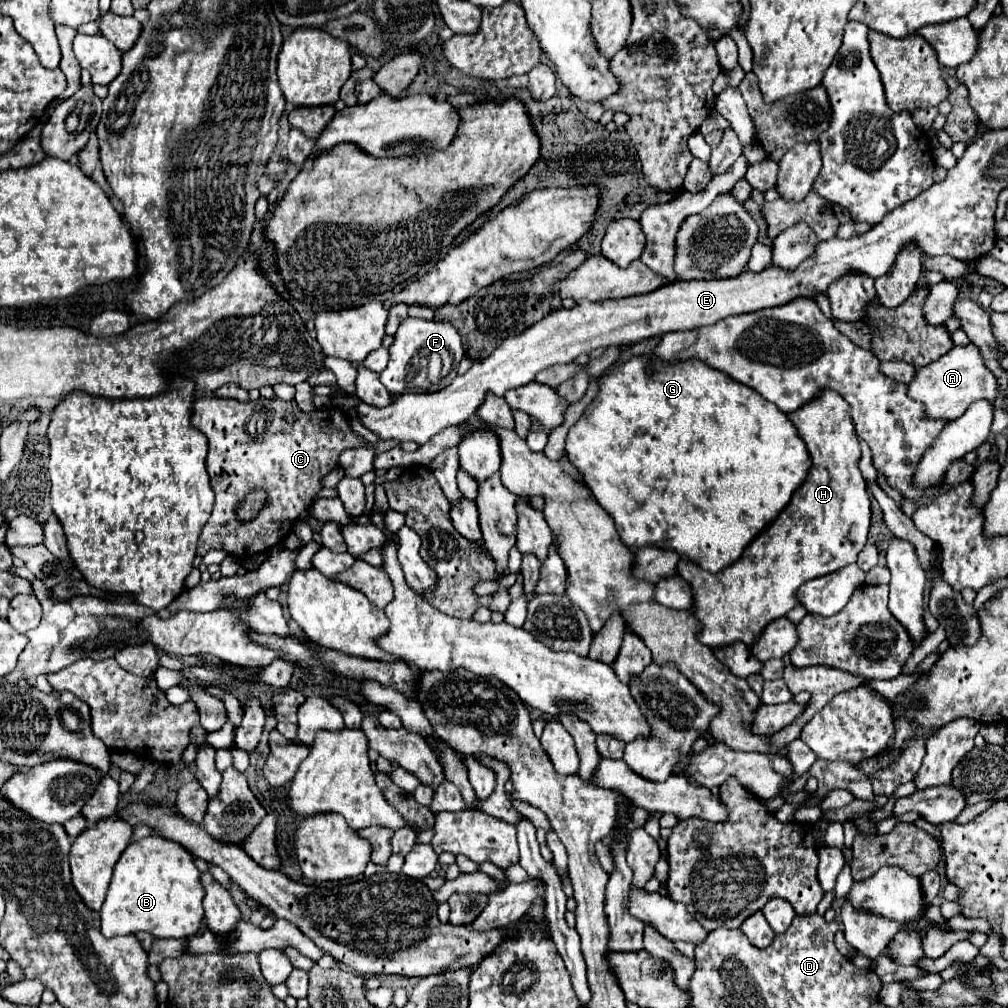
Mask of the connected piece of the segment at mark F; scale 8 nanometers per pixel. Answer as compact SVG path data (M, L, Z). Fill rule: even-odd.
M405 318L405 322L397 328L397 334L393 336L389 354L391 354L389 364L381 372L381 382L389 392L405 394L405 392L437 392L445 388L457 376L457 368L465 352L461 346L461 338L451 324L421 318ZM413 356L419 356L419 370L415 370L411 364Z

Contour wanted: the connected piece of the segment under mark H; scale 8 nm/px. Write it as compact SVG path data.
M825 392L809 408L791 412L789 420L803 438L813 466L787 508L745 548L735 564L721 572L711 574L685 558L677 564L677 574L693 590L691 612L701 622L697 640L713 650L733 642L753 646L769 622L799 606L797 592L801 584L853 564L867 544L871 500L859 472L861 446L849 416L849 404L837 392Z

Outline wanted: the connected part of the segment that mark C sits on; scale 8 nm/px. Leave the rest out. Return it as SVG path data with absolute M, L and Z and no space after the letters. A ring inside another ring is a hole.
M201 396L193 402L191 422L209 440L207 472L215 492L213 514L197 542L199 556L217 548L233 558L247 558L281 544L293 522L321 490L321 478L337 466L339 454L345 448L365 446L367 442L351 430L349 418L339 408L303 412L295 400L285 402L277 396L249 402ZM287 414L293 414L295 422L287 422ZM255 490L265 490L269 500L253 520L241 522L237 508Z

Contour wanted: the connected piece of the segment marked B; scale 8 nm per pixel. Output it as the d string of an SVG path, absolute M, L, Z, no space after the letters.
M161 836L131 842L115 864L107 898L99 910L103 936L111 938L143 930L155 938L179 940L197 934L203 920L201 900L205 896L199 876L193 856L181 844Z

